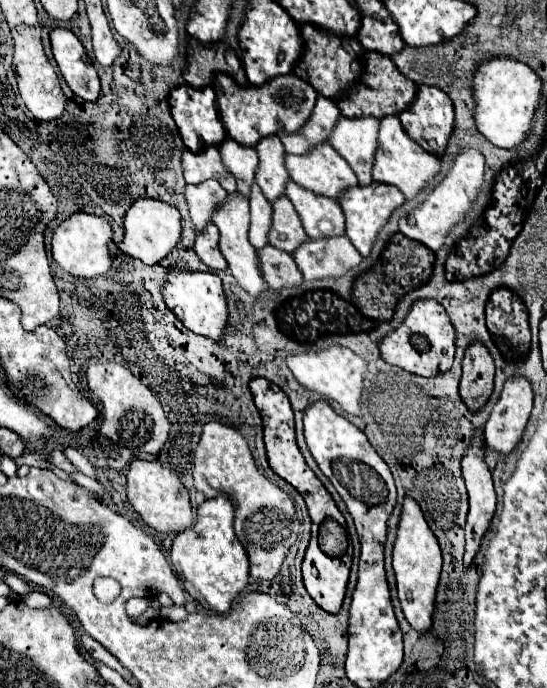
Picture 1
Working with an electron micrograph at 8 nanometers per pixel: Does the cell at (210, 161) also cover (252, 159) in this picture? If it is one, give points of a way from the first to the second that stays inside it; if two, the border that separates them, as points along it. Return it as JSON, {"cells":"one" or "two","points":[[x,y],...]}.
{"cells":"two","points":[[218,147],[221,158],[224,160],[227,170],[229,170],[229,172],[233,174],[233,176],[237,179],[237,193]]}

